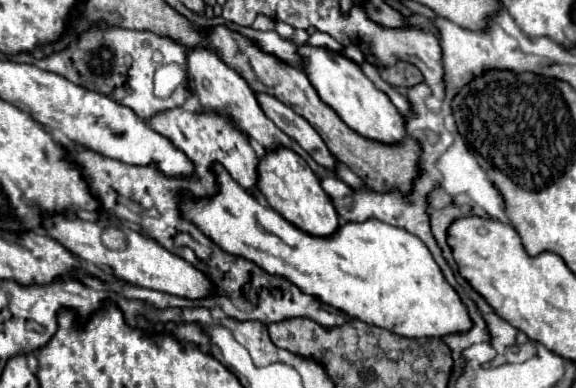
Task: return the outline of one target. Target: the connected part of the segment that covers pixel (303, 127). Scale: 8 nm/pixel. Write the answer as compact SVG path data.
M256 94L256 100L262 108L262 112L290 138L294 138L318 164L322 164L324 168L334 170L334 156L330 154L328 146L324 144L324 140L320 138L320 134L302 118L298 116L292 108L288 108L286 104L282 104L280 100L276 100L270 94Z

